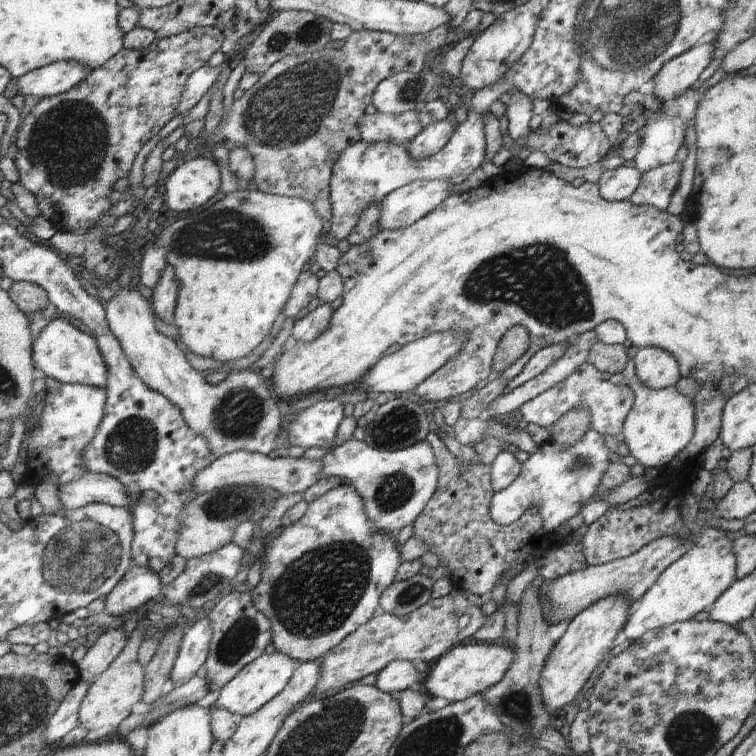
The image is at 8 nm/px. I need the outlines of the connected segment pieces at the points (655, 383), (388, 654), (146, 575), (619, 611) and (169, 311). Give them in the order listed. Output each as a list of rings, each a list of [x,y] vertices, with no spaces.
[[[643,347],[630,352],[634,373],[648,389],[662,389],[674,384],[680,378],[677,361],[666,350],[657,347]]]
[[[453,592],[427,601],[409,615],[407,620],[401,620],[398,616],[378,612],[366,625],[360,626],[353,634],[350,634],[341,645],[337,645],[331,652],[323,658],[323,676],[316,692],[312,695],[313,698],[322,698],[325,695],[339,692],[345,687],[353,685],[361,678],[369,676],[369,674],[379,674],[380,670],[386,668],[390,662],[397,659],[403,660],[418,660],[433,662],[439,660],[446,652],[454,649],[456,646],[463,644],[465,640],[471,641],[471,636],[485,626],[487,622],[487,614],[481,607],[481,601],[474,600],[469,596],[465,596],[463,592]]]
[[[133,566],[105,598],[105,609],[123,618],[130,611],[143,611],[147,602],[163,594],[159,576],[145,567]]]
[[[613,593],[600,598],[577,616],[570,618],[565,632],[549,651],[539,677],[542,701],[552,716],[557,708],[576,698],[589,675],[620,639],[631,603],[632,600],[624,594]]]
[[[168,264],[163,278],[151,293],[152,306],[159,320],[173,324],[178,305],[180,282],[172,264]]]

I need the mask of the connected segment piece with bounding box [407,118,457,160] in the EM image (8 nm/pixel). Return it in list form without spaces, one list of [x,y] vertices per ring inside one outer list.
[[[451,118],[431,123],[409,144],[410,155],[414,159],[427,159],[437,154],[453,136],[457,125]]]

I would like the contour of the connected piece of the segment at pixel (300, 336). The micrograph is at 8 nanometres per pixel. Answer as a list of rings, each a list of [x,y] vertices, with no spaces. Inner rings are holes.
[[[320,303],[308,315],[295,322],[292,336],[304,343],[313,342],[320,334],[325,332],[332,319],[334,308],[329,303]]]

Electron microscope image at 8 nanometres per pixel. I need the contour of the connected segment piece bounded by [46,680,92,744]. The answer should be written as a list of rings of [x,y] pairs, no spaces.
[[[79,680],[74,689],[67,694],[47,727],[48,743],[60,742],[63,744],[69,732],[75,727],[82,726],[80,708],[91,685],[92,683]]]

